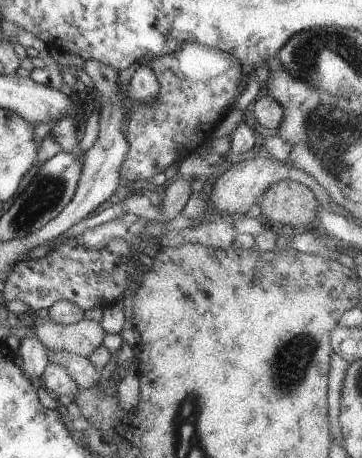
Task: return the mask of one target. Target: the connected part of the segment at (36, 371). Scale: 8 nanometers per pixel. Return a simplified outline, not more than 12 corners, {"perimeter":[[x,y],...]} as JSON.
{"perimeter":[[34,333],[19,341],[24,373],[38,384],[49,364],[47,347]]}

